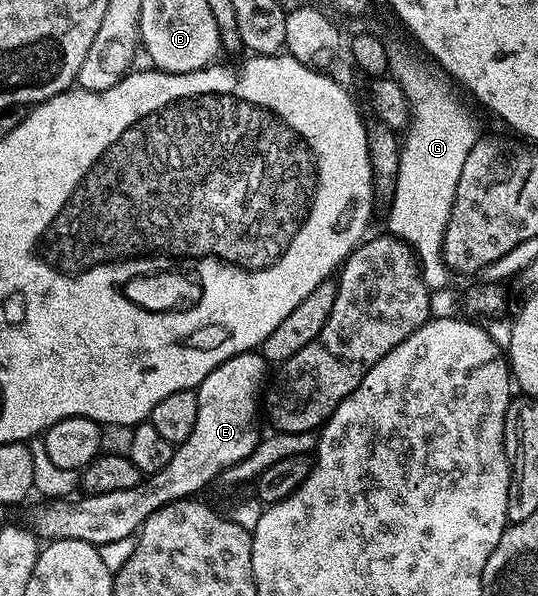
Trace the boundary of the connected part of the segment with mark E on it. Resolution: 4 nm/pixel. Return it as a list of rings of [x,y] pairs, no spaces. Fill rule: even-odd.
[[[259,351],[243,352],[226,362],[222,362],[201,382],[200,387],[195,389],[198,398],[198,422],[194,422],[194,430],[190,438],[186,438],[184,444],[175,445],[174,458],[158,474],[147,477],[146,482],[134,486],[130,490],[114,490],[114,494],[98,494],[97,496],[85,495],[76,505],[72,502],[56,502],[46,506],[36,516],[35,531],[45,541],[58,539],[81,539],[97,546],[106,542],[118,542],[118,538],[127,536],[135,537],[140,527],[162,506],[166,506],[175,500],[187,500],[200,494],[200,491],[208,483],[219,481],[220,476],[227,468],[242,462],[254,450],[254,446],[262,438],[262,432],[256,429],[256,411],[262,408],[262,393],[265,391],[264,375],[270,371],[270,365]],[[52,516],[60,516],[60,532],[52,532]]]

